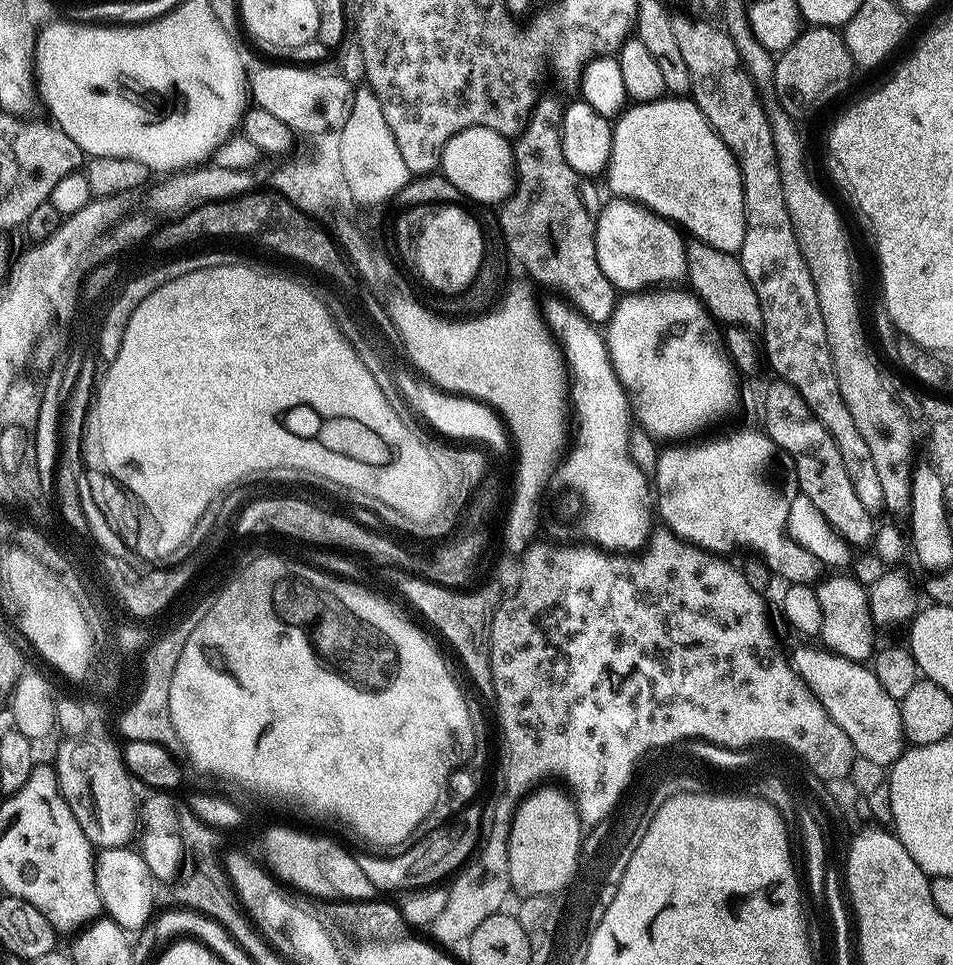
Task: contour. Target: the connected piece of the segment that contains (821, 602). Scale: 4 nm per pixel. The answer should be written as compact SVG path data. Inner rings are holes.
M832 574L815 585L818 606L822 606L822 626L819 639L823 647L834 656L857 662L871 661L877 647L878 627L871 616L869 589L852 574Z

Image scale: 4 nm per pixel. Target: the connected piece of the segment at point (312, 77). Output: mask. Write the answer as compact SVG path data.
M272 64L269 68L257 67L250 76L250 96L255 107L265 108L274 118L290 126L293 133L305 132L320 136L323 132L335 133L352 113L354 84L344 76L332 72L315 72L312 68L291 68L288 64Z

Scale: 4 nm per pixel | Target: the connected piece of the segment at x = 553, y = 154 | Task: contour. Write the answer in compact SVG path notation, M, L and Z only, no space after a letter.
M547 98L538 100L532 112L532 119L528 121L523 132L515 137L516 187L499 209L500 229L504 232L504 242L509 257L516 259L517 256L521 266L529 272L527 275L541 289L553 288L556 291L553 293L571 304L583 319L590 320L597 326L604 326L616 308L618 292L612 287L606 274L602 274L602 266L598 266L596 221L593 213L591 211L588 213L588 208L584 205L584 196L580 193L582 178L573 170L570 162L566 162L566 154L562 154L559 125L564 117L564 110L565 105L559 104L556 100Z

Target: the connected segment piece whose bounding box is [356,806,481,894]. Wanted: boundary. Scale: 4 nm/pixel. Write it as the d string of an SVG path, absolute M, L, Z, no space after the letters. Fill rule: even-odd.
M461 807L457 811L460 813L453 820L430 829L421 840L413 839L407 847L400 850L405 852L376 854L380 856L357 855L356 861L358 866L362 866L362 874L366 874L366 878L376 889L384 891L385 888L386 891L392 892L391 894L399 893L401 890L423 890L429 886L439 885L443 876L451 877L453 873L463 868L477 847L481 831L480 812L472 807Z

